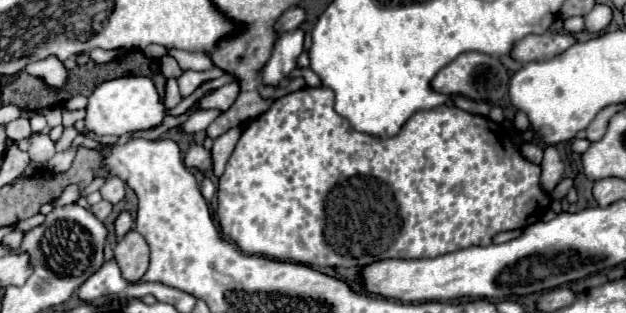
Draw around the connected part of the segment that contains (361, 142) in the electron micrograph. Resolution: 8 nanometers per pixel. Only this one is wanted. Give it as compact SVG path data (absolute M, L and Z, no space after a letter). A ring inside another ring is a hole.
M302 88L292 94L286 94L272 102L272 106L260 114L252 124L240 134L240 140L228 158L226 170L218 182L218 222L222 234L232 240L244 254L258 254L274 260L298 262L306 266L342 266L342 268L362 268L376 260L386 258L434 258L448 252L456 252L470 246L488 246L492 236L504 230L526 228L530 220L536 220L536 214L542 216L550 206L550 196L540 188L540 166L528 162L520 150L512 144L510 136L502 130L500 124L464 112L456 106L438 106L434 110L416 112L404 128L392 138L374 138L370 134L356 132L346 118L334 110L334 92L330 88Z

